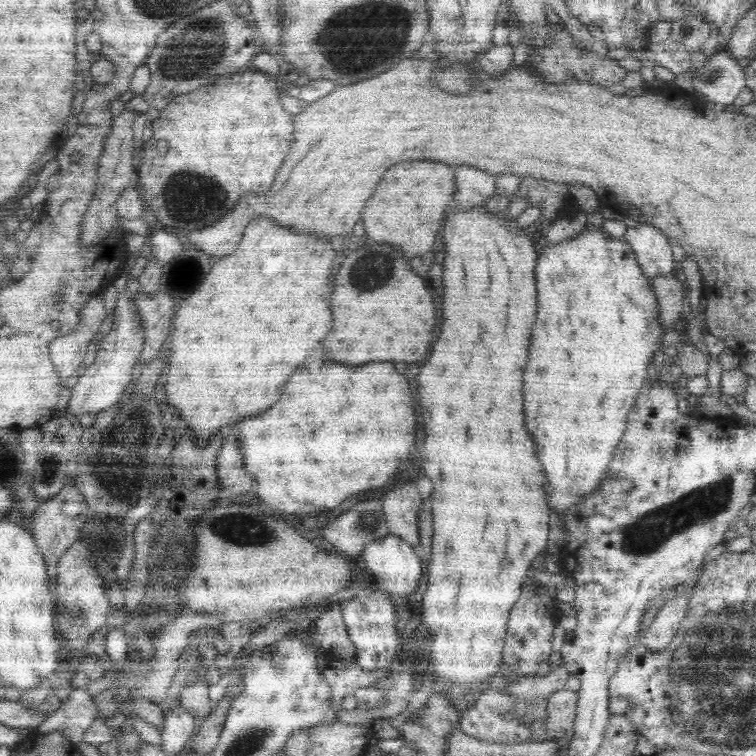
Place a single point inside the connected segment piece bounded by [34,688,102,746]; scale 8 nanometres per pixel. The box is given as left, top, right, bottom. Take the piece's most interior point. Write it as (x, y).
(75, 715)

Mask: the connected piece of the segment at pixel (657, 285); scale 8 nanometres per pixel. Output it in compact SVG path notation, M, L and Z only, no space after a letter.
M675 272L650 279L654 295L658 299L658 319L662 327L668 330L679 318L682 318L682 302L684 302L684 286Z

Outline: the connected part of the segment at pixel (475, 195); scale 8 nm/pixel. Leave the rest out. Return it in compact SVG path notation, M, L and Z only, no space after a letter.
M450 166L450 170L456 176L458 190L454 194L454 200L458 202L460 210L492 200L496 188L494 175L470 166Z

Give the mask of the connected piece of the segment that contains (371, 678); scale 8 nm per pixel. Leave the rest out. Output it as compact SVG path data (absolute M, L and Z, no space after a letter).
M330 658L330 667L323 670L323 675L326 681L331 685L331 700L332 700L332 713L338 712L341 707L341 703L344 698L348 696L354 696L356 690L373 686L376 680L386 680L386 678L390 678L392 673L390 673L390 662L389 666L378 669L363 669L358 663L344 663L338 658Z

